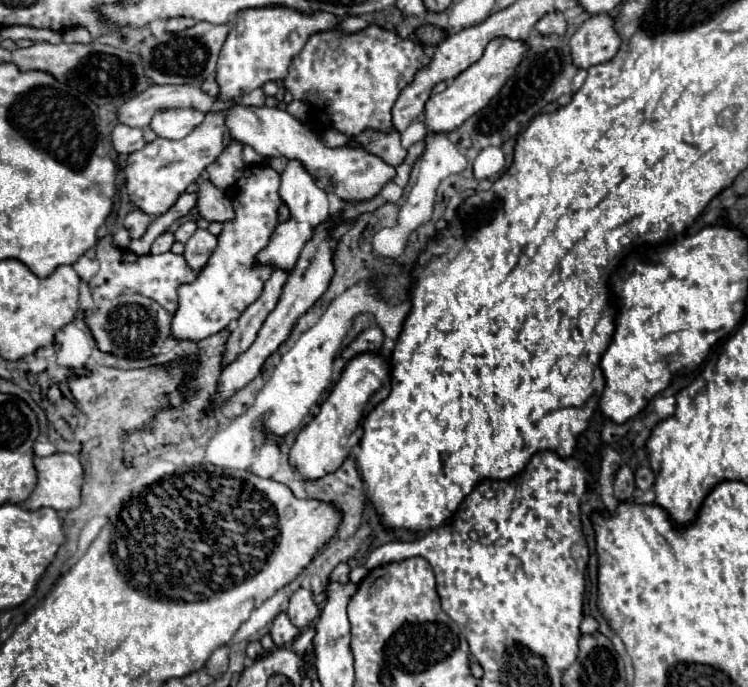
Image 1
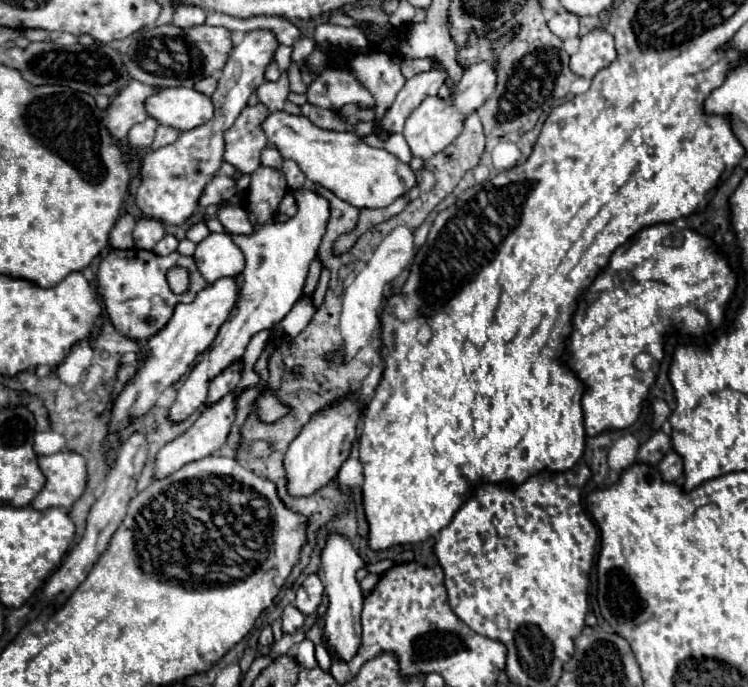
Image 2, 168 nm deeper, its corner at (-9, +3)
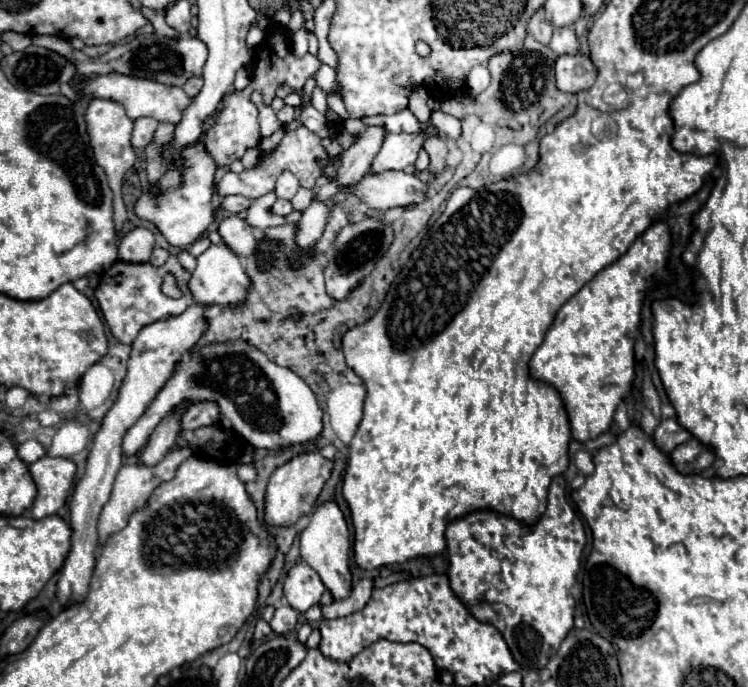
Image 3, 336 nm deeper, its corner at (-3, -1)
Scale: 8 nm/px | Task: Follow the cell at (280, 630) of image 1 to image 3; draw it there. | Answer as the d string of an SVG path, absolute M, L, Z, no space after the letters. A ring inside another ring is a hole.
M279 606L271 620L271 628L279 636L293 632L297 628L297 612L291 606Z

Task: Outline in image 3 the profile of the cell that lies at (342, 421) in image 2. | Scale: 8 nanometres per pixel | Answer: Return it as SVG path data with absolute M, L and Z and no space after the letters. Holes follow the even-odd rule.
M319 450L315 452L301 452L279 466L269 480L267 494L265 494L265 520L275 526L289 526L295 524L305 512L315 508L317 496L321 494L325 482L329 480L333 470L333 460L325 458Z

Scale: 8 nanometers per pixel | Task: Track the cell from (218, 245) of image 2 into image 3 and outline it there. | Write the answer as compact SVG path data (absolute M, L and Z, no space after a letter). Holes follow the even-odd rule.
M211 244L199 258L197 268L191 274L189 288L195 296L195 302L201 304L239 304L245 298L249 288L249 278L239 264L239 258L225 244Z

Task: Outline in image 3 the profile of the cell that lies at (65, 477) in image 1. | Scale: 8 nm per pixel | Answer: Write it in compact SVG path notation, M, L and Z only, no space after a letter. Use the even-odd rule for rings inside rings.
M43 456L29 466L29 472L37 484L37 498L31 506L33 518L45 518L57 514L71 494L75 480L75 464L69 458Z

